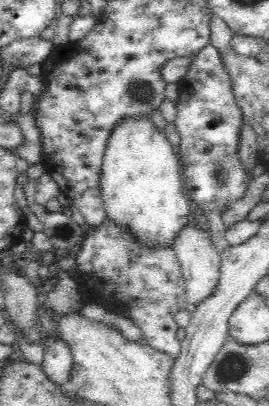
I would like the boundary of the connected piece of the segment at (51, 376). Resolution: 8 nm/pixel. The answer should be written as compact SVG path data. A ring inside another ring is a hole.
M52 339L52 344L43 353L43 370L52 384L67 388L72 375L73 359L68 346L58 339Z

